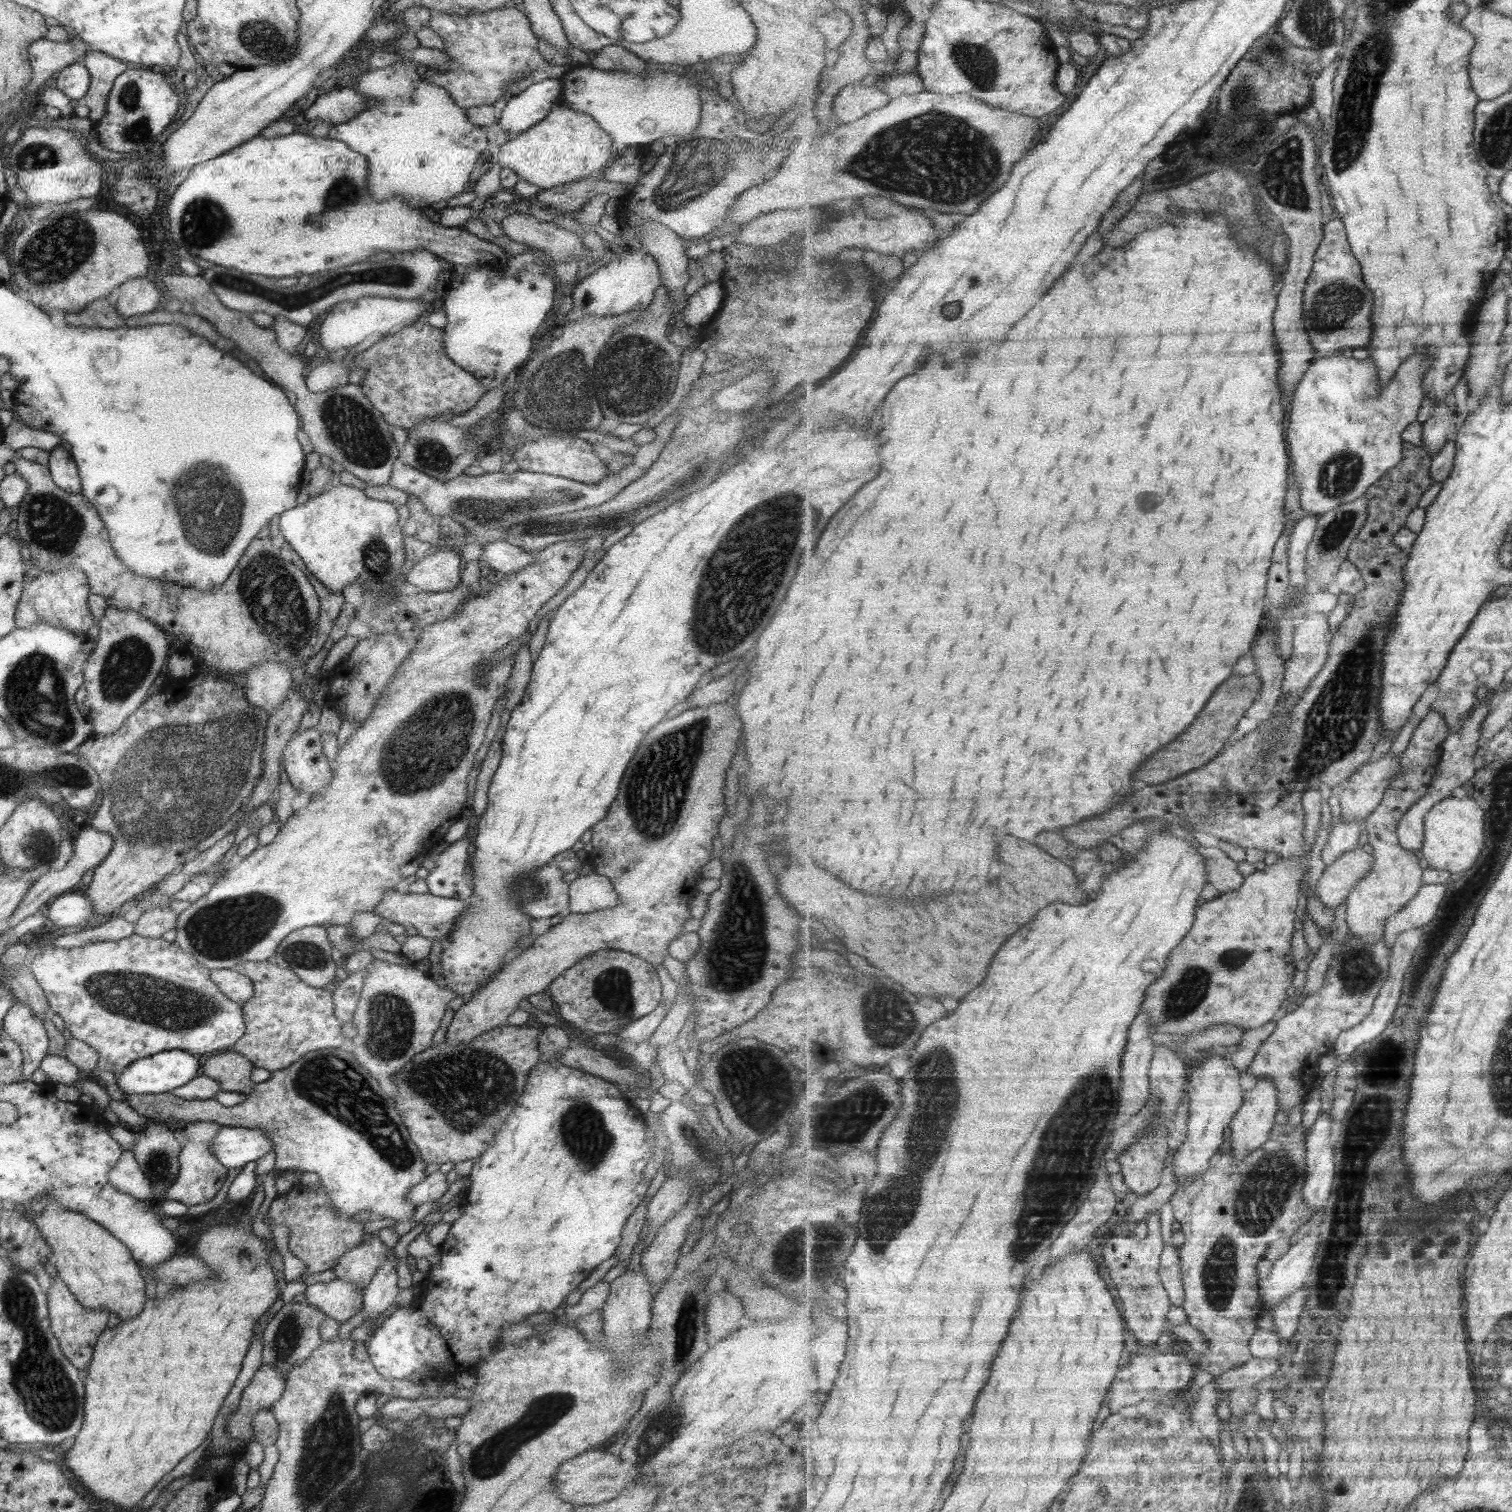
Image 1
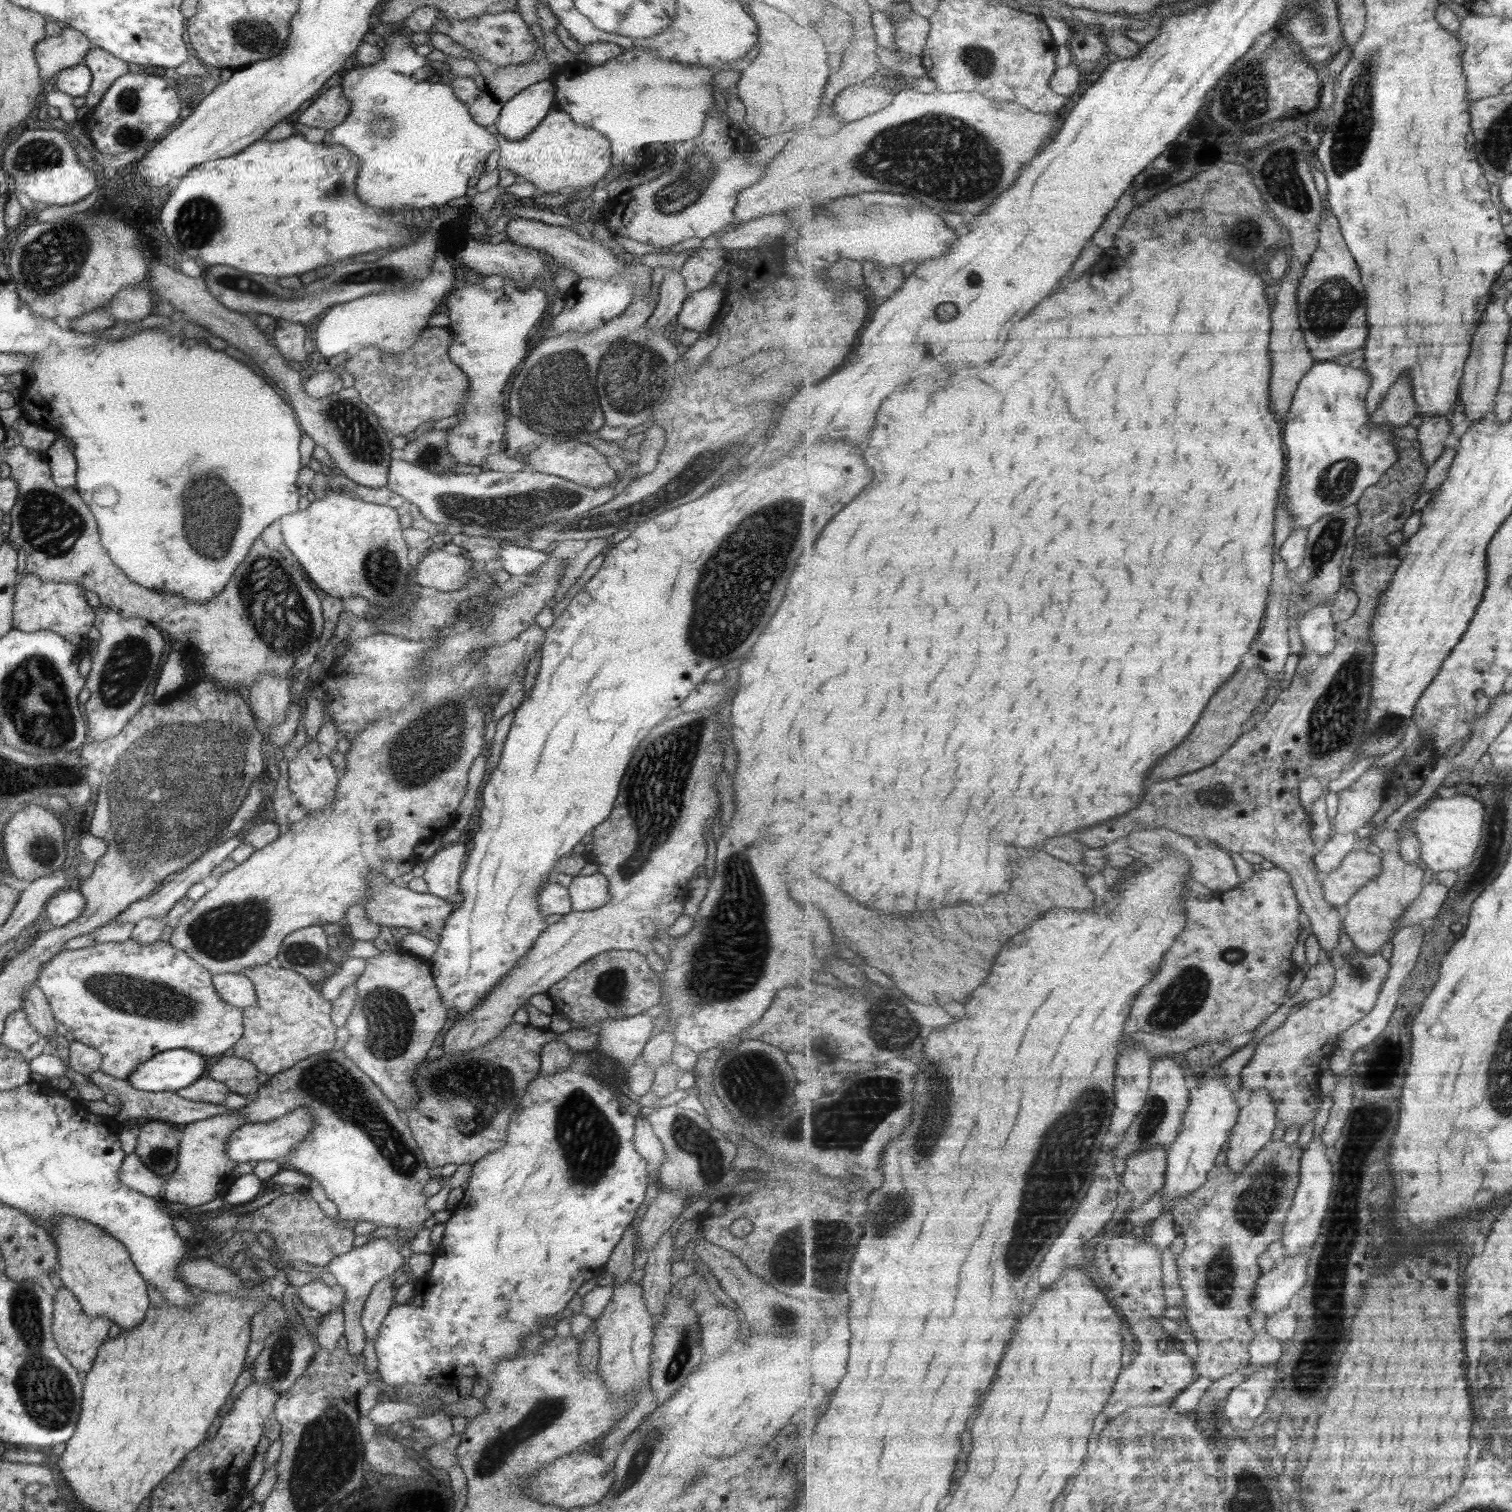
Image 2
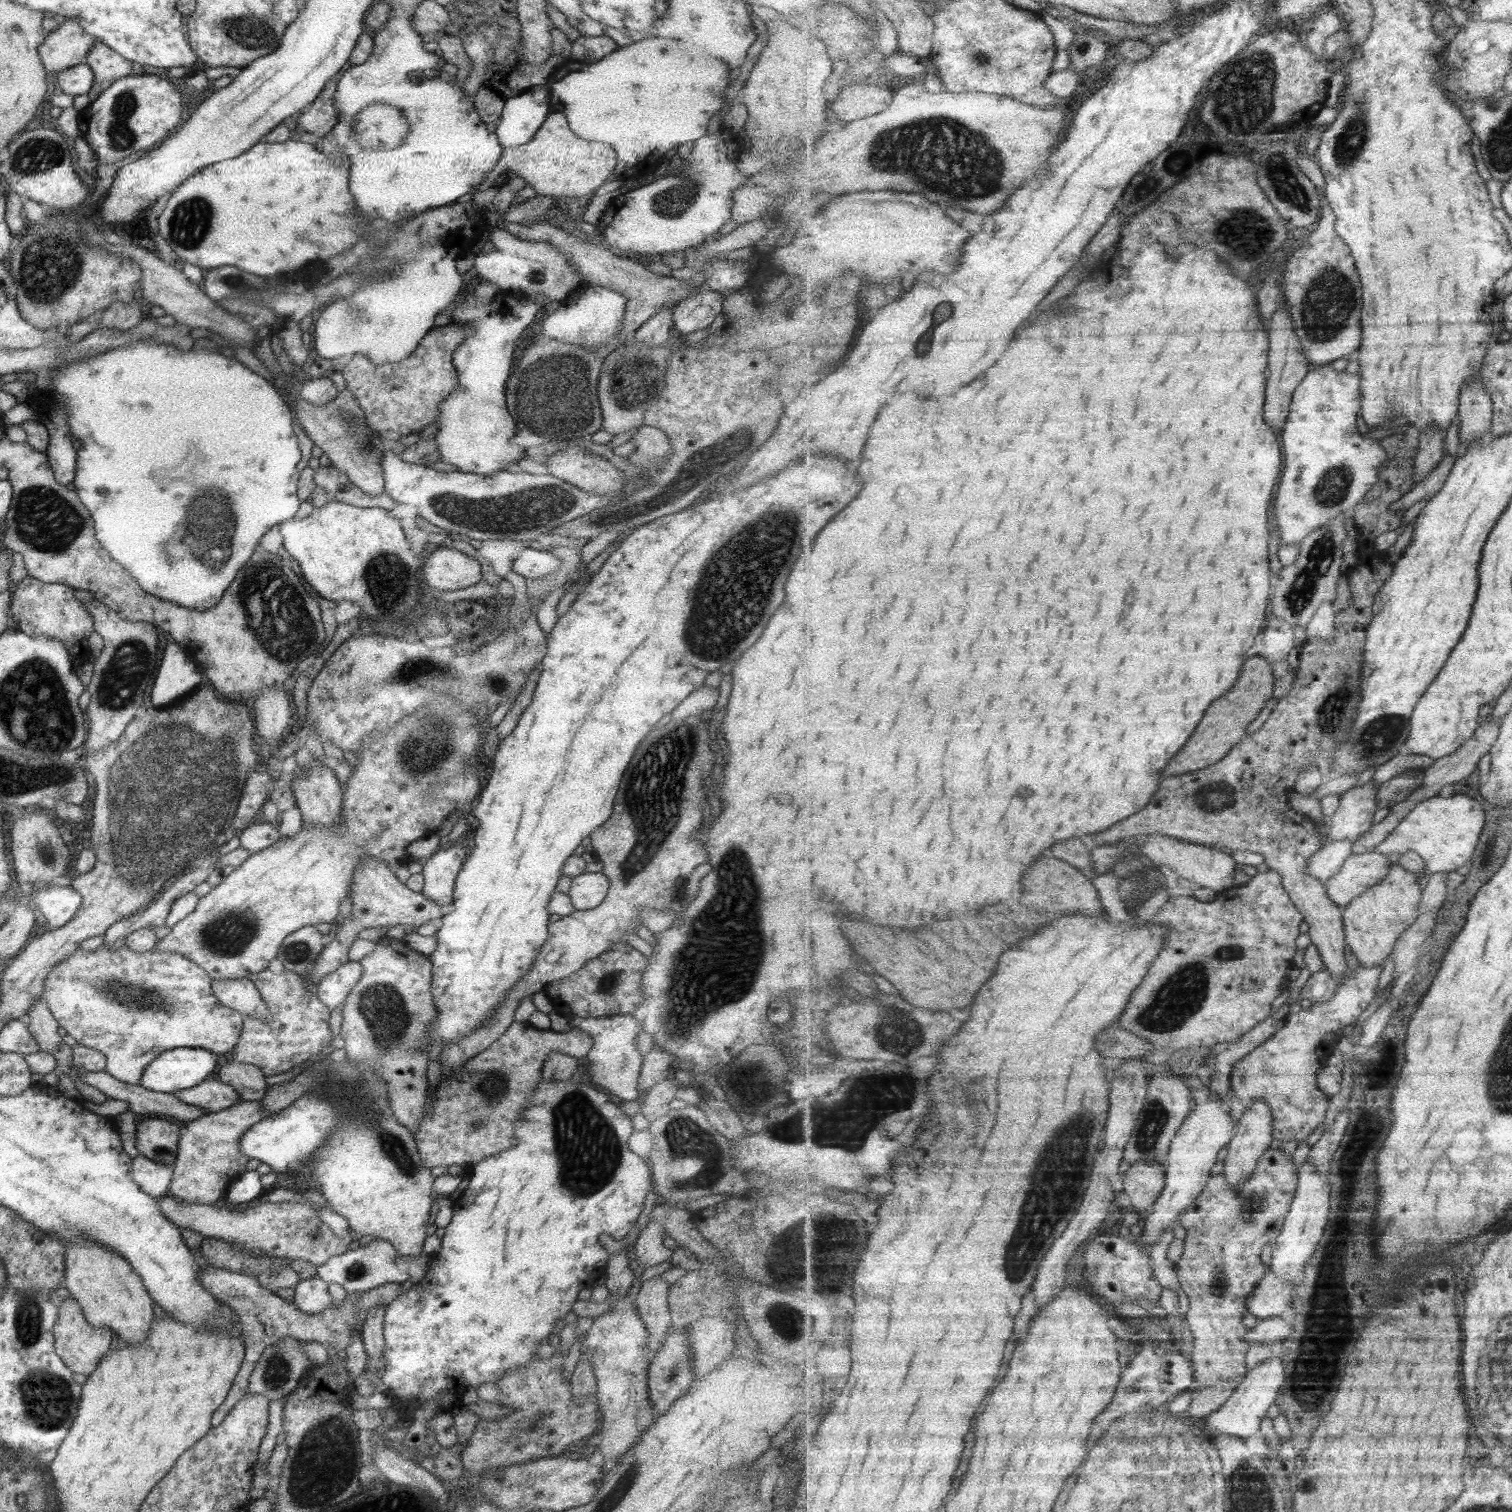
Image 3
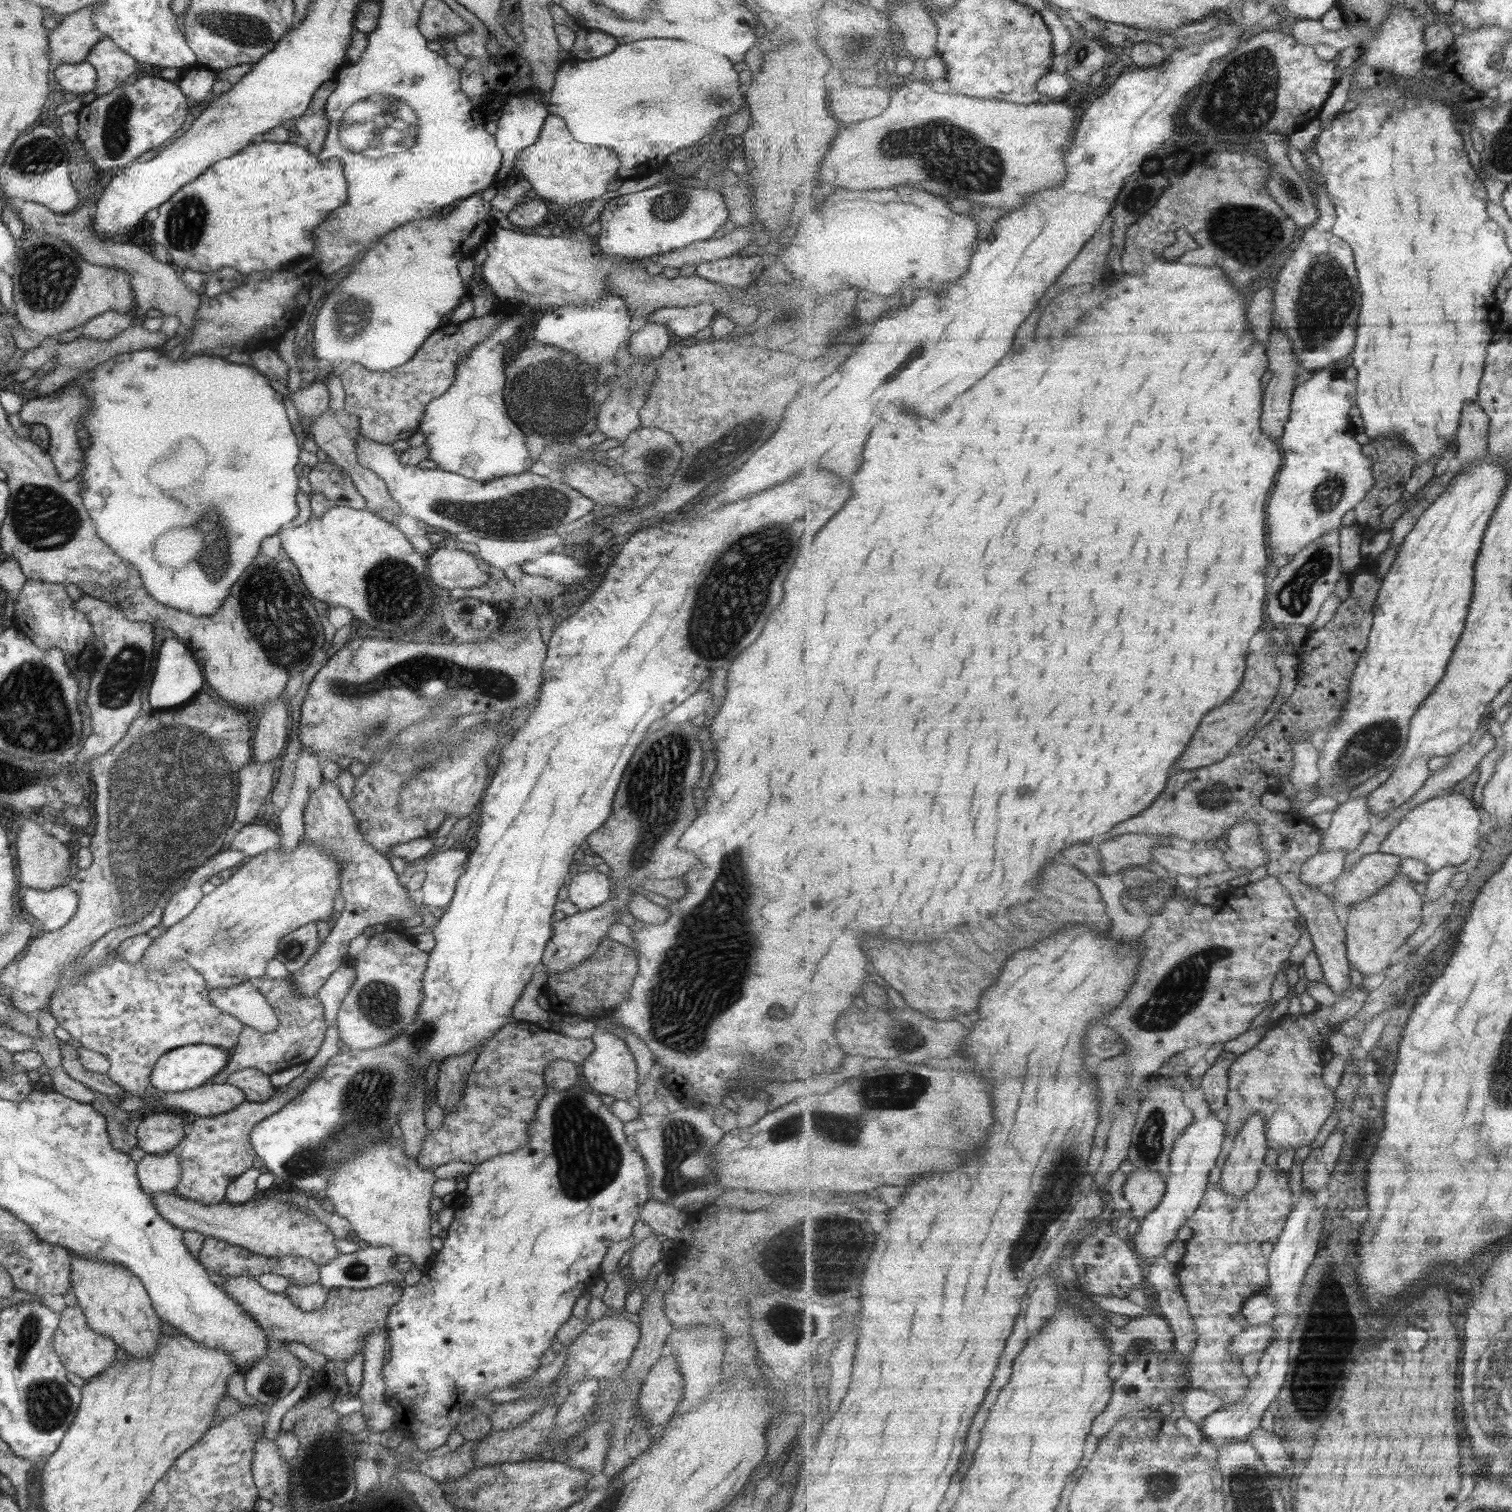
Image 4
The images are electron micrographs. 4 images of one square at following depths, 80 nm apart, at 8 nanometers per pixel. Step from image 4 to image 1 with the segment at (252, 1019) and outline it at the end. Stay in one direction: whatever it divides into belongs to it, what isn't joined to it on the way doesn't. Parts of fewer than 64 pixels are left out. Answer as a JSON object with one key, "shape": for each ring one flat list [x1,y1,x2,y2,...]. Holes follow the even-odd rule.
{"shape":[[225,968,210,970,210,979,221,994,225,994,229,1001,235,1002,241,1008,251,999,251,981,235,970]]}

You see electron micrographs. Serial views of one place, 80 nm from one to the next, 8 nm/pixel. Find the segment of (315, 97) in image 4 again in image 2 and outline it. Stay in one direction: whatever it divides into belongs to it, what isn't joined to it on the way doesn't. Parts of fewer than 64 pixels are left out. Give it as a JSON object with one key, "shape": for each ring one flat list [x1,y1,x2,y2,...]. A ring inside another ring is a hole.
{"shape":[[340,86,324,87,317,98,302,112,297,122,309,128,329,130,337,126,348,111,348,100,342,95]]}

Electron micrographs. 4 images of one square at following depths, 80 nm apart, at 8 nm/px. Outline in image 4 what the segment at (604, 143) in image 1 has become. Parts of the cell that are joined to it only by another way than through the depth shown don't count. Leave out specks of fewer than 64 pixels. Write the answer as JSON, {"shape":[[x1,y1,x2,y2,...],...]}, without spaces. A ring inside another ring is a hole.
{"shape":[[548,114,544,118,537,140,531,146,521,150,520,154,516,156,514,166,521,167,522,175,527,179,538,198,556,205,558,208,571,208,580,203,589,204,594,198,599,198,601,194,605,194,605,186,609,181,616,178,619,161,617,155,605,147,575,142,569,134,564,120]]}

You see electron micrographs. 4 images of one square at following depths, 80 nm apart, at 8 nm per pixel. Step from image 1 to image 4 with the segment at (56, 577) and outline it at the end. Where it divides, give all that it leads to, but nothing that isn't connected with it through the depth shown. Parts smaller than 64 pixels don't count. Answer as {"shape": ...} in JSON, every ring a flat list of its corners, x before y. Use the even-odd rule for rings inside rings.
{"shape":[[27,578,23,583,22,589,19,591,14,602,14,615,12,616,12,626,19,632,22,632,37,648,47,650,48,648,56,648,61,651,64,656,65,666,73,678,80,679,81,674,90,668,92,670,99,664,102,653,93,647,94,634,92,628,85,615,82,612,77,612,72,607,73,600,64,591,64,585,46,583,40,580]]}

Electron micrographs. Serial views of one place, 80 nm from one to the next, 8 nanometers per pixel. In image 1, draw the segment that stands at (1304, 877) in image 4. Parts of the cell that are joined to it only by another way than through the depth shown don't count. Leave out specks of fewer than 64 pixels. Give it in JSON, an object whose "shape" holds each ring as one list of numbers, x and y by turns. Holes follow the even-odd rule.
{"shape":[[1343,820,1333,827,1327,845,1322,851,1323,862,1327,867,1332,866,1343,854,1359,847,1359,836,1363,828,1363,820]]}

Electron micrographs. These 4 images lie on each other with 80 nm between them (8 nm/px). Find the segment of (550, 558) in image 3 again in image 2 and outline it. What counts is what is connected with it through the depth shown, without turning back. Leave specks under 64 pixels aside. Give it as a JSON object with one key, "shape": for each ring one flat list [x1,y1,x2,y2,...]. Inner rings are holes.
{"shape":[[526,544,522,547,503,545,496,552,496,563,509,575,530,576,534,570,548,559,546,551,532,550]]}

